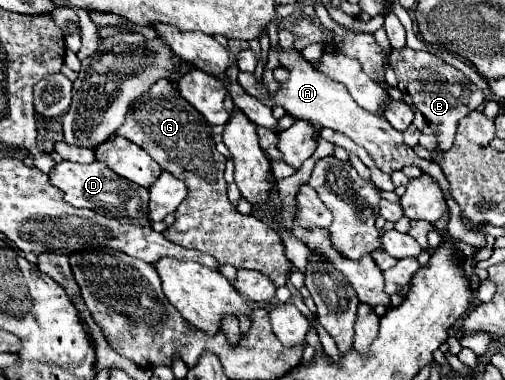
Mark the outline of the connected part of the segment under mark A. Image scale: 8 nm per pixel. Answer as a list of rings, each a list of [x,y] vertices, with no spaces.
[[[278,45],[278,55],[280,55],[280,67],[288,71],[288,81],[280,83],[280,89],[272,95],[268,93],[268,87],[264,85],[262,79],[256,79],[254,75],[250,73],[244,73],[240,71],[238,75],[238,83],[244,87],[244,91],[248,91],[248,95],[254,95],[256,99],[260,99],[264,105],[268,107],[274,107],[274,105],[280,105],[286,109],[288,115],[296,117],[296,119],[308,119],[308,121],[316,121],[320,123],[322,127],[330,127],[346,137],[350,137],[354,143],[358,143],[360,147],[364,147],[368,151],[368,155],[374,159],[376,167],[384,173],[394,173],[394,171],[400,171],[402,167],[406,165],[416,165],[420,167],[423,172],[427,172],[433,177],[439,184],[449,209],[450,220],[448,224],[448,231],[455,239],[462,242],[471,244],[477,248],[484,248],[487,244],[486,238],[473,231],[466,230],[466,227],[461,222],[461,210],[458,204],[452,199],[449,192],[449,183],[439,167],[434,162],[421,159],[404,143],[404,137],[400,131],[396,131],[384,117],[378,117],[378,115],[372,115],[368,111],[364,111],[354,99],[352,95],[348,93],[348,89],[334,81],[334,79],[328,79],[328,75],[316,71],[300,51],[296,49],[282,49]]]

